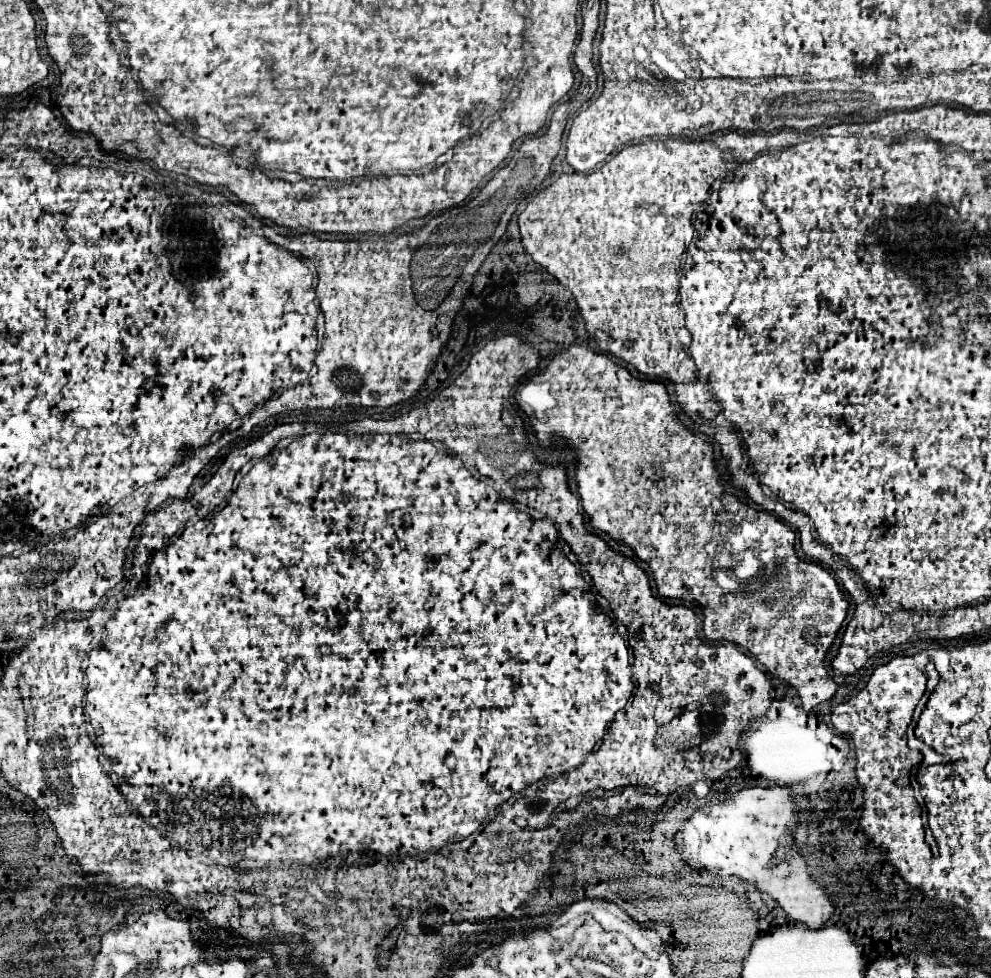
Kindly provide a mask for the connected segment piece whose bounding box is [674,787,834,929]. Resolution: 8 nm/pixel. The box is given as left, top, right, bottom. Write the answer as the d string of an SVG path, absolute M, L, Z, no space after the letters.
M744 789L730 799L712 801L702 809L696 809L694 815L682 823L674 841L690 867L752 881L758 889L772 895L790 919L818 929L828 921L834 907L828 895L806 873L806 865L794 847L794 825L796 807L788 789Z

